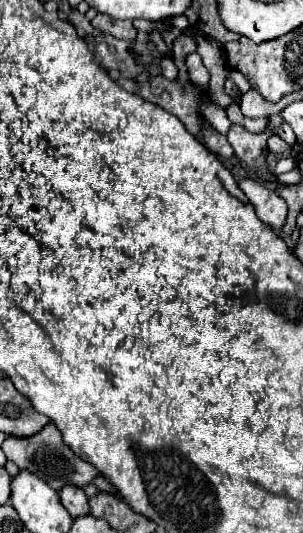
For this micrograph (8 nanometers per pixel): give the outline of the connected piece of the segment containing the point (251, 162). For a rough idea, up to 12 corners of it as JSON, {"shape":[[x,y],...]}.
{"shape":[[231,126],[227,140],[249,170],[267,180],[275,176],[265,162],[265,132]]}

